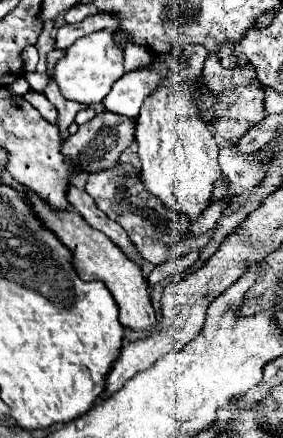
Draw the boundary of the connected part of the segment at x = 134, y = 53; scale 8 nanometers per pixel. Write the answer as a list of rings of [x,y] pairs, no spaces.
[[[127,34],[125,38],[125,70],[127,72],[147,66],[153,60],[153,56],[155,56],[153,50],[147,50],[147,46],[137,46]]]

